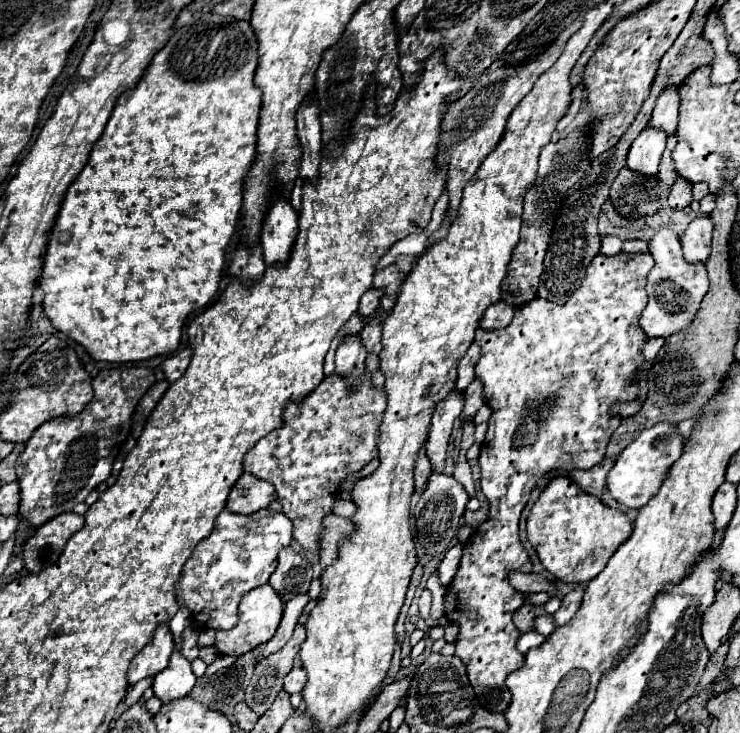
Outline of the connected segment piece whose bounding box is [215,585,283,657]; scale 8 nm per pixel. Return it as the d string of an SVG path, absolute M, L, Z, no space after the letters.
M263 585L255 591L249 591L241 599L241 605L239 605L239 623L231 631L217 631L215 647L223 655L237 655L239 657L239 655L255 649L257 645L267 643L275 635L281 617L283 617L283 601L271 585Z

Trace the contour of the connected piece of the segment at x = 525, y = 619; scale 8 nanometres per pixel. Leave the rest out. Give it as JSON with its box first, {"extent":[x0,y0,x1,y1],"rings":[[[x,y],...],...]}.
{"extent":[513,603,535,633],"rings":[[[525,603],[519,611],[515,611],[515,615],[513,615],[513,623],[517,625],[517,629],[521,631],[521,633],[527,633],[527,631],[533,631],[535,627],[535,611],[533,611],[533,607],[531,607],[531,603]]]}

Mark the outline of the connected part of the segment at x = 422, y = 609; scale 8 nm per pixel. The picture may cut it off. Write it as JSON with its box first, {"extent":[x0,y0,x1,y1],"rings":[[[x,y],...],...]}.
{"extent":[419,591,437,627],"rings":[[[423,591],[421,593],[421,597],[419,597],[419,613],[421,613],[421,617],[425,619],[425,623],[429,623],[429,627],[435,627],[437,625],[437,621],[433,621],[431,617],[429,617],[429,611],[431,611],[431,591]]]}

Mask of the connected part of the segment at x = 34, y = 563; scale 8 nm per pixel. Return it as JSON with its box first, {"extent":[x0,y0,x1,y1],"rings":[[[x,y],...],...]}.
{"extent":[23,513,85,573],"rings":[[[63,513],[63,515],[57,515],[55,519],[51,519],[51,523],[43,523],[43,527],[39,527],[39,531],[35,531],[23,545],[23,561],[25,561],[25,567],[31,571],[31,573],[39,573],[51,565],[57,563],[63,547],[67,545],[67,541],[71,539],[73,533],[77,533],[81,527],[85,525],[85,517],[83,515],[77,515],[77,513]]]}

